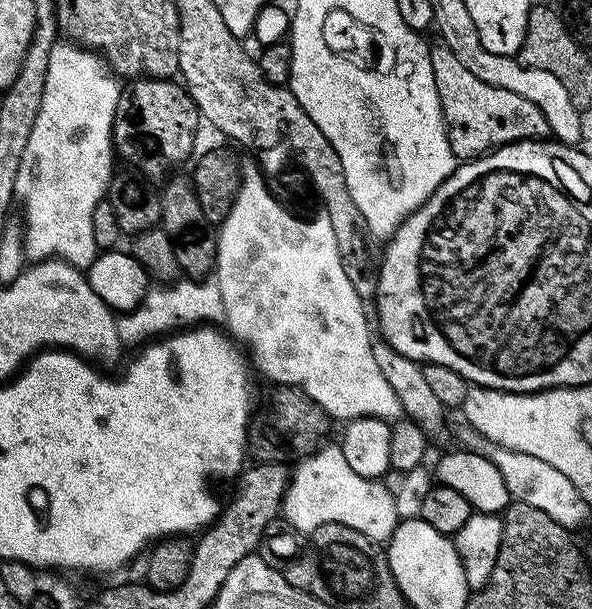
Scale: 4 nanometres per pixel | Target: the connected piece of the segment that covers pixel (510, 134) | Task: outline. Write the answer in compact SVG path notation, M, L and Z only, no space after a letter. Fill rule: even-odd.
M477 76L473 82L465 82L465 98L457 98L457 102L440 102L440 106L452 154L460 161L472 161L500 146L537 140L549 134L546 118L531 100L507 89L495 89ZM477 86L481 86L481 90L477 90Z

